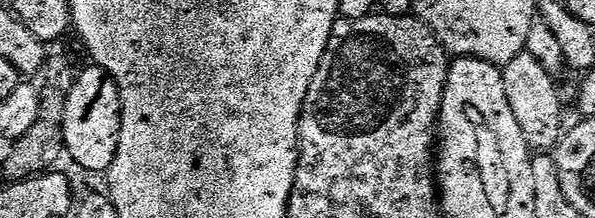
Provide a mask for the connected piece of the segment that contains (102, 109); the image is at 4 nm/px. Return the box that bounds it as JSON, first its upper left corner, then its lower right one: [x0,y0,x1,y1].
[63,64,122,172]

